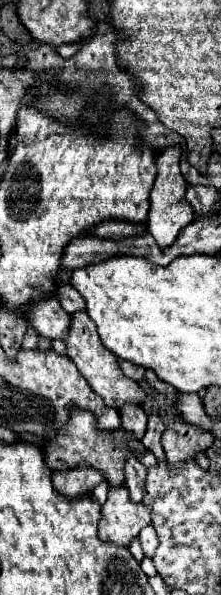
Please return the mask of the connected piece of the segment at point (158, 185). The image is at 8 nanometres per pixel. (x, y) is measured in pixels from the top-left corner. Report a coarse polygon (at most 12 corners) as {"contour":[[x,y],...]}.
{"contour":[[181,149],[157,157],[147,231],[169,247],[195,219]]}

